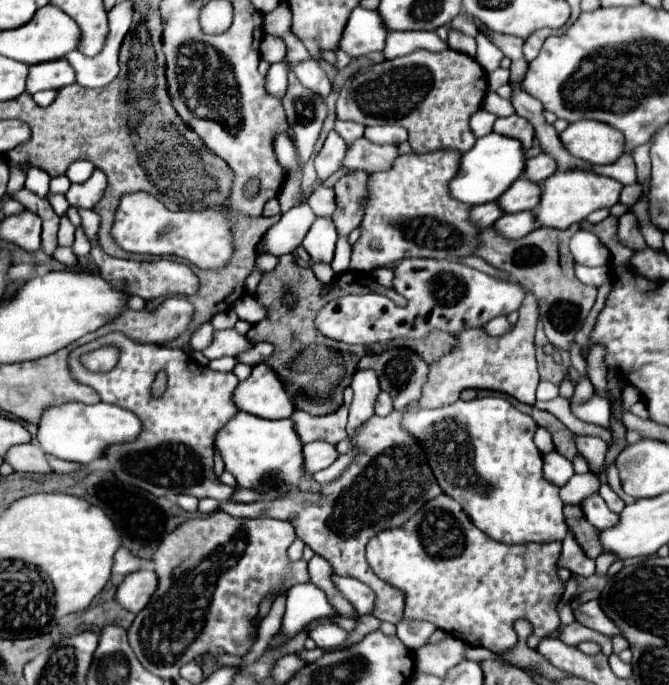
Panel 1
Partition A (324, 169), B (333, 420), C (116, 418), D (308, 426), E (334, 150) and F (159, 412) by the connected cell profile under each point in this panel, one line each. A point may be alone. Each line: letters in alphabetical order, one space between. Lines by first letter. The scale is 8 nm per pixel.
A E
B D
C
F

